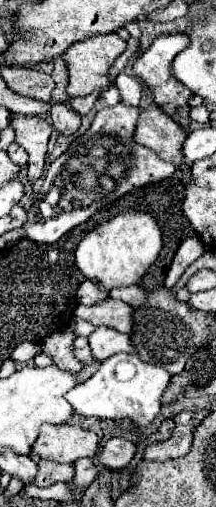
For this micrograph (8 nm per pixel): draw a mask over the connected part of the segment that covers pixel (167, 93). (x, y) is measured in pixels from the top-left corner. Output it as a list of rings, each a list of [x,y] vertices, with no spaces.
[[[182,33],[158,37],[132,65],[134,75],[152,91],[156,105],[174,103],[176,107],[186,105],[192,95],[190,89],[174,81],[168,73],[172,59],[188,45],[188,37]]]

